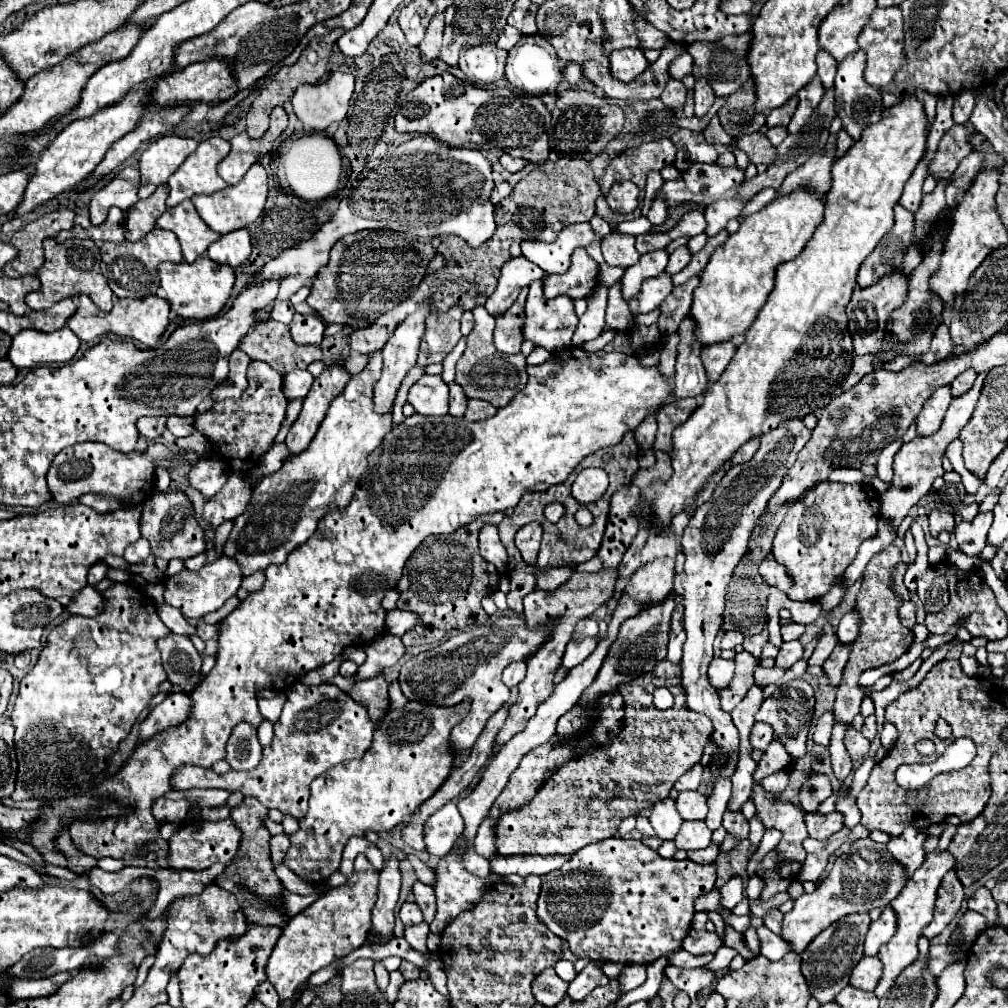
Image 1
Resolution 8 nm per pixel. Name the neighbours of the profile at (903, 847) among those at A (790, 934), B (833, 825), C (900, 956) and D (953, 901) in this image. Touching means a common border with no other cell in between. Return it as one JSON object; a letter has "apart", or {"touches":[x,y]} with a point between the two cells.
{"A":{"touches":[896,862]},"B":"apart","C":{"touches":[917,868]},"D":"apart"}

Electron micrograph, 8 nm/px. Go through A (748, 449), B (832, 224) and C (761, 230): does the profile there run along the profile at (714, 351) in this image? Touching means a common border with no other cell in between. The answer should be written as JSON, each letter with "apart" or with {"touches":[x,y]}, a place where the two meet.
{"A":"apart","B":{"touches":[725,367]},"C":{"touches":[718,343]}}

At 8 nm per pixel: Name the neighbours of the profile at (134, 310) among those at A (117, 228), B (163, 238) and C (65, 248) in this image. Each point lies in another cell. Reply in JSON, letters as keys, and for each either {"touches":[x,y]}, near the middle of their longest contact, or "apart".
{"A":"apart","B":{"touches":[135,297]},"C":{"touches":[95,303]}}

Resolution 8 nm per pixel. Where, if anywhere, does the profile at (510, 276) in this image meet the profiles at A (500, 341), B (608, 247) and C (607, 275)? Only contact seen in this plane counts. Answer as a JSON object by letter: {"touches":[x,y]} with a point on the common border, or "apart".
{"A":{"touches":[513,303]},"B":"apart","C":"apart"}

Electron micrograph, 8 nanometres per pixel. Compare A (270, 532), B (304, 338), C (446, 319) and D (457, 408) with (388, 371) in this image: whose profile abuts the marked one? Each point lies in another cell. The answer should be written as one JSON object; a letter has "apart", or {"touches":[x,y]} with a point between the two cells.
{"A":{"touches":[374,386]},"B":"apart","C":{"touches":[422,338]},"D":"apart"}

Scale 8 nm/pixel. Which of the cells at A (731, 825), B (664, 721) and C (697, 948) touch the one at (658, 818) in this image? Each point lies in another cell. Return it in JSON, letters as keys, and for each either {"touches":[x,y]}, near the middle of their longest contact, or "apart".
{"A":"apart","B":{"touches":[660,800]},"C":"apart"}

